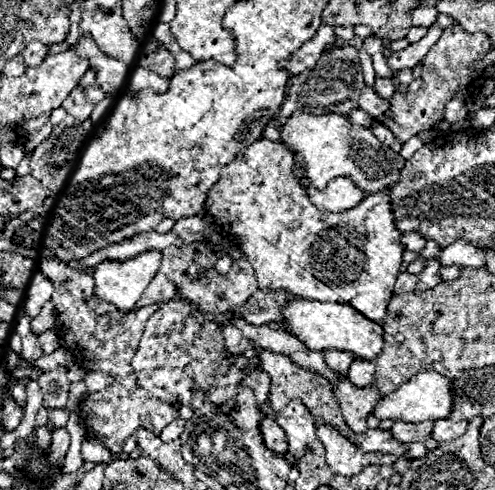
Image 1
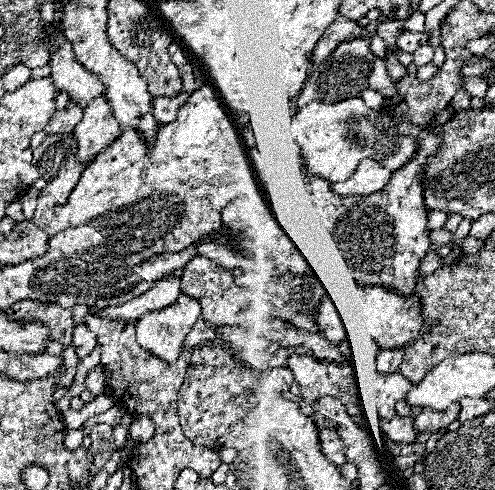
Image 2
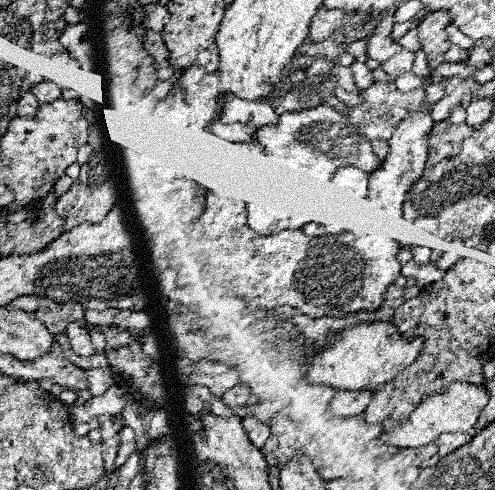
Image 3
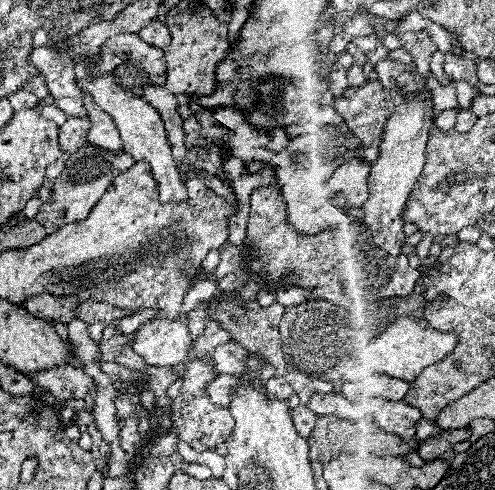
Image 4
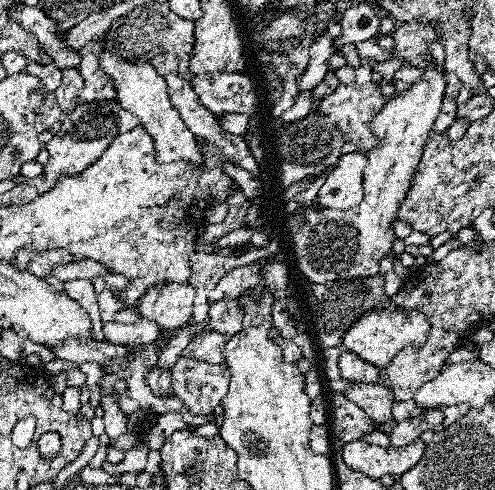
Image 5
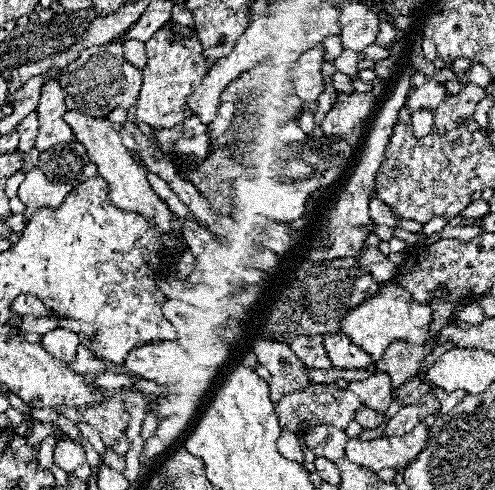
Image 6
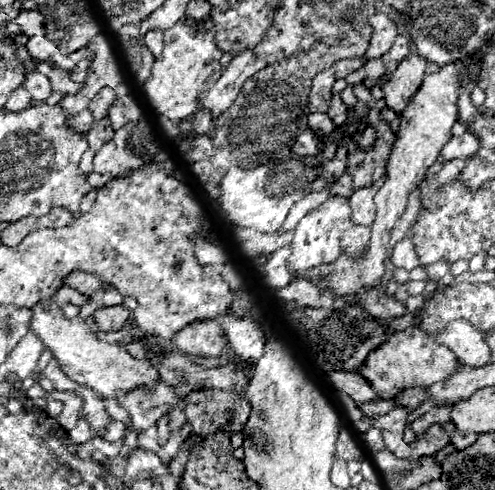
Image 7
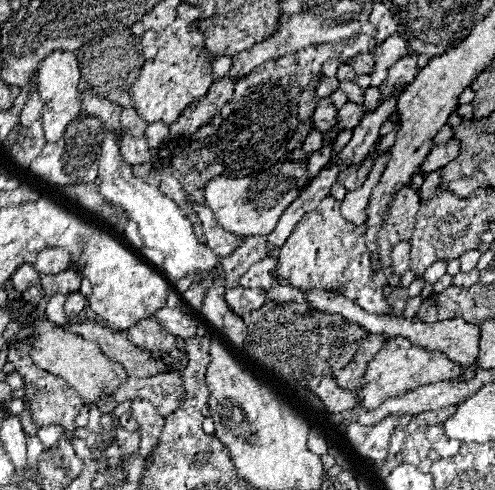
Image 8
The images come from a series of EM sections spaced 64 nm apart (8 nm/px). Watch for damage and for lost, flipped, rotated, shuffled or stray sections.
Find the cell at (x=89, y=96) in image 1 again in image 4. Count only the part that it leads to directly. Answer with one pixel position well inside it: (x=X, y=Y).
(x=73, y=135)

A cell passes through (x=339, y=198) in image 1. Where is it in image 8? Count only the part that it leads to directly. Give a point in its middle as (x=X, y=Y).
(x=355, y=205)

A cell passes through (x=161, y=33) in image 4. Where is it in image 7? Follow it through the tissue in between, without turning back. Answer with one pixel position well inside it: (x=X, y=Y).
(x=153, y=39)

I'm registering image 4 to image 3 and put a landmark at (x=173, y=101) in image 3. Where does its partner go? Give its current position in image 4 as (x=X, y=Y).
(x=203, y=138)

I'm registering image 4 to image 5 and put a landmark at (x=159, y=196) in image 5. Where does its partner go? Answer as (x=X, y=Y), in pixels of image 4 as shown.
(x=155, y=236)

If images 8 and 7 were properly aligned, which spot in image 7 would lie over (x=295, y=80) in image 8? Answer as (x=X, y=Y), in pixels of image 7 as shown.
(x=299, y=81)

